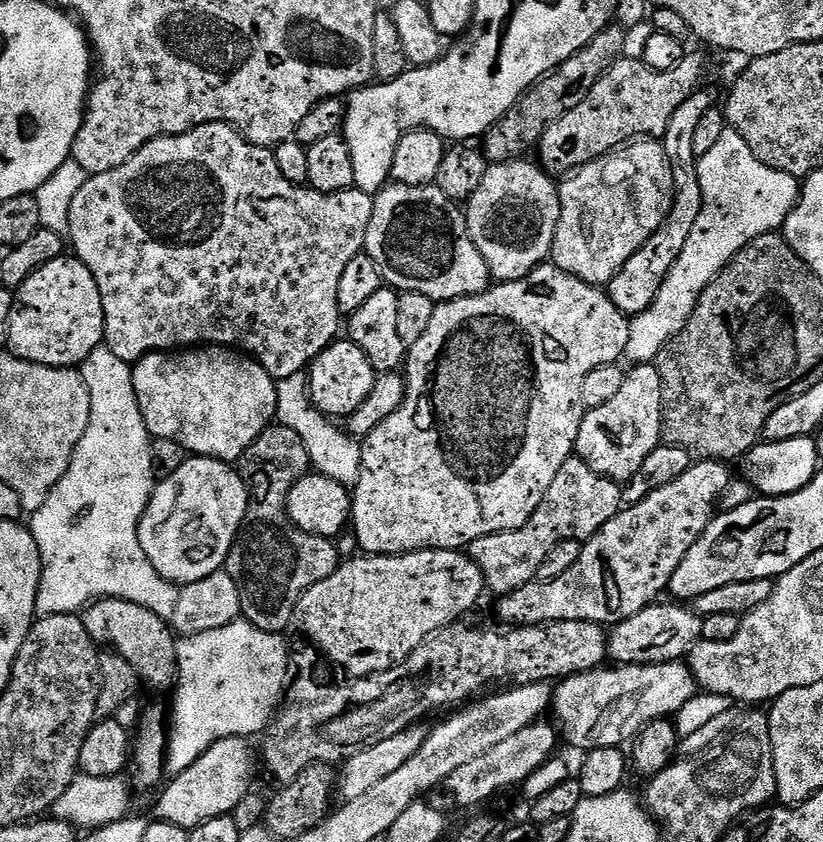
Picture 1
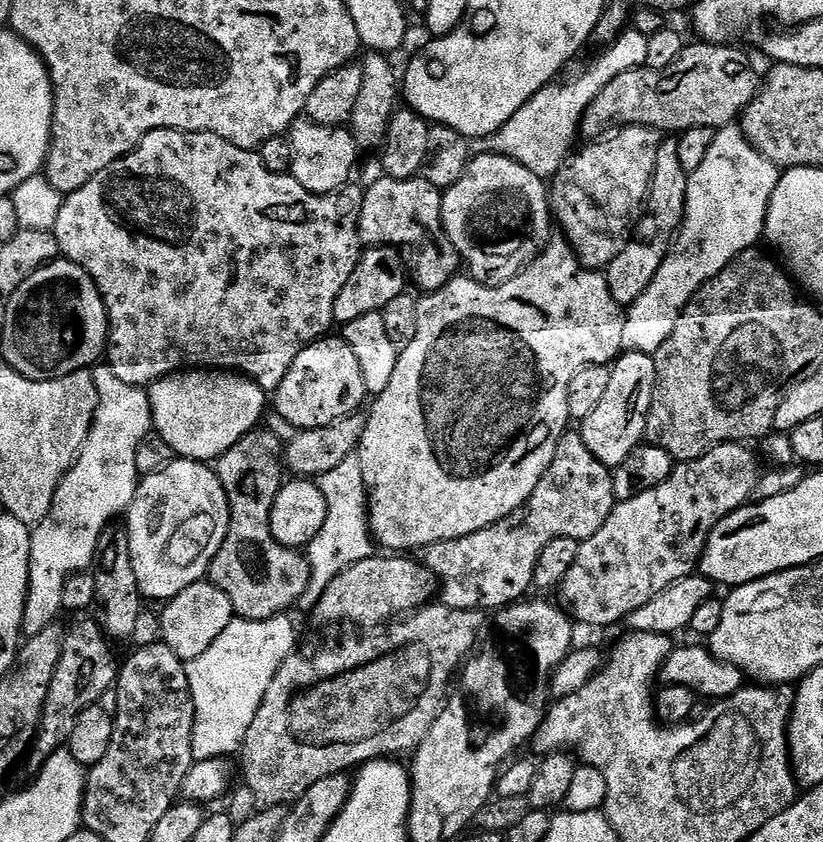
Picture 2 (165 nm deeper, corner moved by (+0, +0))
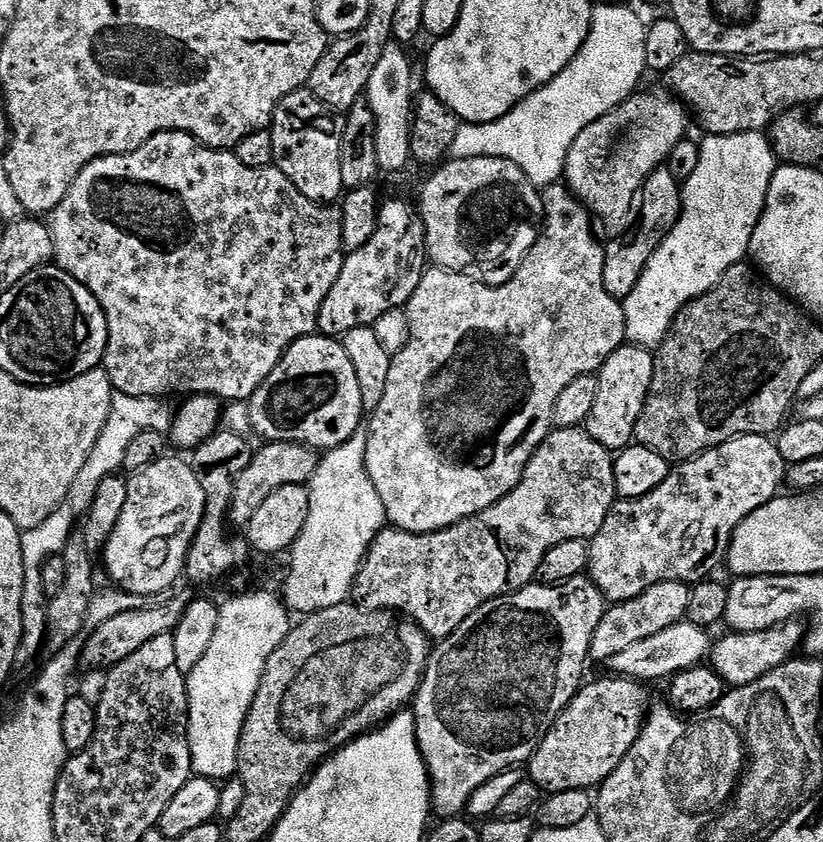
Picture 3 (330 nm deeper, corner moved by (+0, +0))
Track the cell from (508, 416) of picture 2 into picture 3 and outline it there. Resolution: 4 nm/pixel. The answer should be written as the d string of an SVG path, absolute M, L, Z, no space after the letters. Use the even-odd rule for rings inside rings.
M557 182L543 189L544 222L540 229L538 242L526 254L526 262L510 278L510 282L495 286L484 283L472 274L450 272L446 268L429 267L424 277L418 282L418 290L409 298L406 305L410 322L410 342L397 356L393 356L390 366L390 378L386 378L386 394L382 394L382 402L370 413L367 421L368 441L366 442L366 470L370 474L370 482L374 482L374 490L378 490L378 498L382 498L382 506L388 515L387 523L394 528L407 532L437 532L443 528L454 526L506 498L514 486L524 477L530 458L538 450L538 446L553 431L554 402L558 402L558 394L574 382L574 378L582 378L599 373L602 367L625 343L624 305L617 297L611 296L604 285L604 249L603 243L596 241L592 233L594 217L585 208L582 201L572 195L567 183Z

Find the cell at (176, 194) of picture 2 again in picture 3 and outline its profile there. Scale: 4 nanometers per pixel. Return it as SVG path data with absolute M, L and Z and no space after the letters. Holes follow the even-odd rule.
M160 132L152 136L138 150L124 156L104 156L90 162L78 174L70 186L66 198L50 213L52 241L56 251L55 263L75 280L82 282L94 294L102 306L108 323L108 345L104 351L102 367L108 373L116 392L131 396L155 396L172 398L175 392L214 396L224 402L247 402L252 395L270 378L270 370L278 366L293 342L317 331L318 314L330 286L338 282L346 249L342 242L342 214L339 207L315 204L302 195L275 166L251 168L238 162L235 151L207 148L194 139L190 132Z

